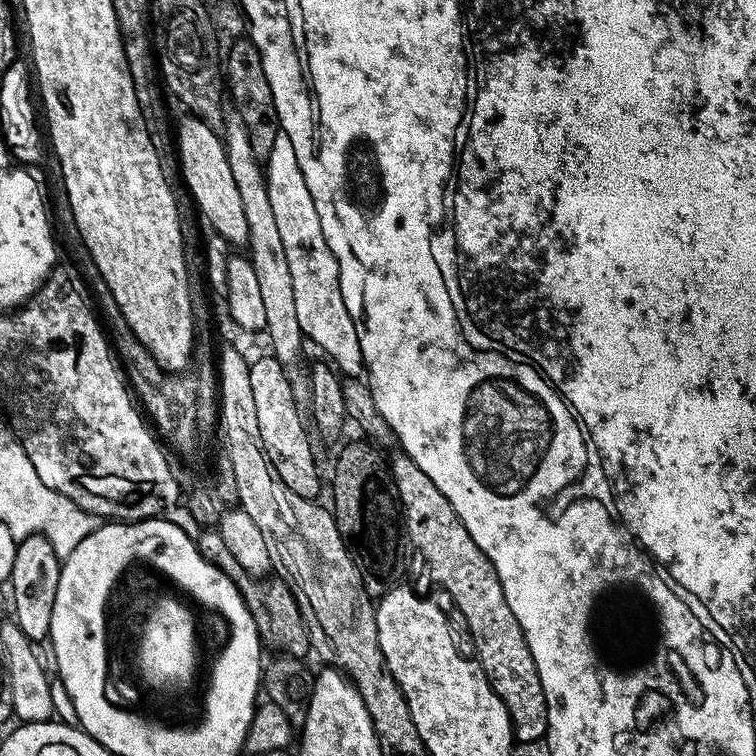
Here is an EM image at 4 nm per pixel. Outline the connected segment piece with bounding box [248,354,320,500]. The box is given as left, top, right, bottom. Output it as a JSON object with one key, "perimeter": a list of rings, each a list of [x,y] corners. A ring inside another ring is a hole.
{"perimeter":[[[271,354],[260,356],[249,363],[250,390],[254,393],[254,411],[258,413],[258,434],[262,434],[262,446],[269,462],[278,470],[278,478],[286,482],[298,498],[316,500],[320,492],[320,472],[316,469],[316,456],[312,453],[312,440],[304,429],[300,417],[301,405],[296,403],[290,390],[284,368]]]}

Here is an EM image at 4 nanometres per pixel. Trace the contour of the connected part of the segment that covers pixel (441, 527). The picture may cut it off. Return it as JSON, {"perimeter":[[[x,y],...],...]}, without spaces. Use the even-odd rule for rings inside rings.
{"perimeter":[[[403,454],[391,457],[390,471],[400,495],[407,539],[411,547],[413,544],[424,555],[433,578],[452,595],[457,610],[464,615],[464,624],[472,635],[471,647],[475,659],[480,661],[481,668],[492,682],[492,689],[506,706],[515,739],[520,744],[543,741],[548,734],[548,707],[542,682],[522,626],[518,626],[514,614],[510,614],[502,582],[490,558],[486,558],[486,554],[482,554],[480,547],[472,541],[446,494],[442,494],[442,490],[438,490],[438,486],[434,486],[422,470],[418,470],[410,457]]]}

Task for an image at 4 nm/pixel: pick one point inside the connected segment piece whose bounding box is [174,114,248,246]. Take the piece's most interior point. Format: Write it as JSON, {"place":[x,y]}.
{"place":[205,173]}

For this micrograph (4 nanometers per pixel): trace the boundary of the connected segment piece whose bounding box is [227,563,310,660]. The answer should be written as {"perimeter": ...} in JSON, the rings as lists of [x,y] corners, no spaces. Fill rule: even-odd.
{"perimeter":[[[235,563],[227,569],[227,574],[229,580],[235,584],[236,589],[240,592],[240,596],[246,602],[246,606],[256,623],[256,629],[261,641],[267,647],[269,644],[270,647],[276,648],[272,650],[275,650],[277,653],[287,654],[299,660],[304,660],[310,652],[308,627],[304,624],[302,610],[294,598],[292,589],[284,583],[283,579],[267,580],[257,578]],[[268,582],[269,584],[267,584]]]}

